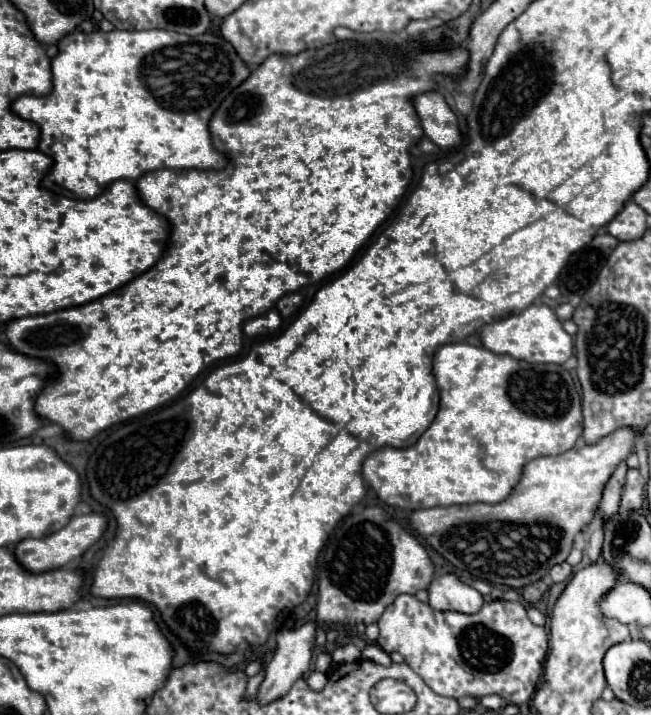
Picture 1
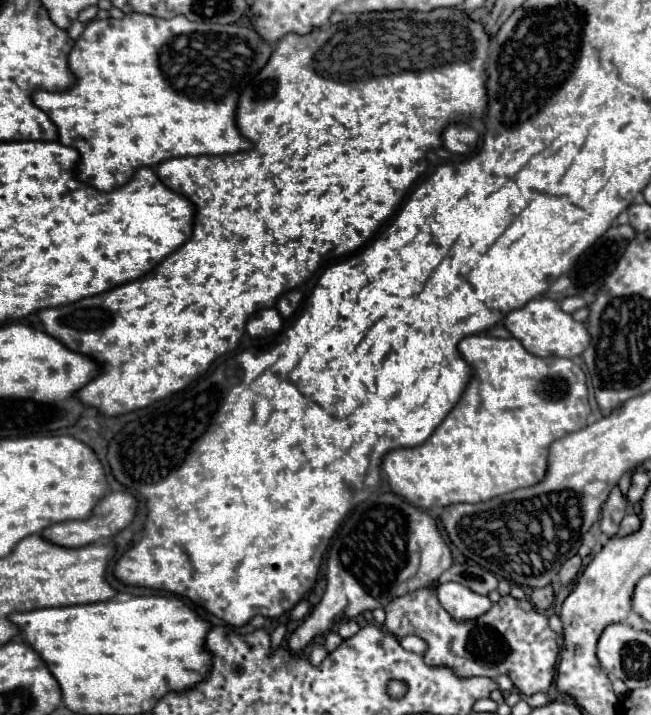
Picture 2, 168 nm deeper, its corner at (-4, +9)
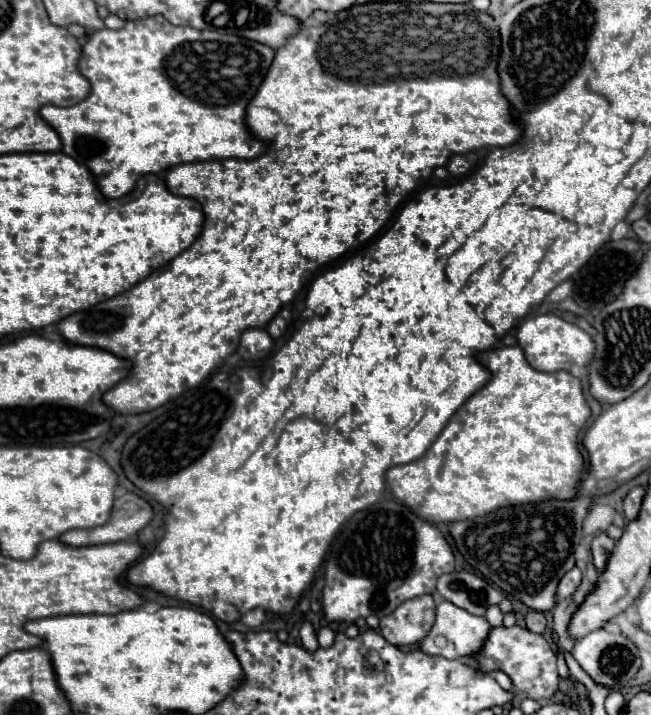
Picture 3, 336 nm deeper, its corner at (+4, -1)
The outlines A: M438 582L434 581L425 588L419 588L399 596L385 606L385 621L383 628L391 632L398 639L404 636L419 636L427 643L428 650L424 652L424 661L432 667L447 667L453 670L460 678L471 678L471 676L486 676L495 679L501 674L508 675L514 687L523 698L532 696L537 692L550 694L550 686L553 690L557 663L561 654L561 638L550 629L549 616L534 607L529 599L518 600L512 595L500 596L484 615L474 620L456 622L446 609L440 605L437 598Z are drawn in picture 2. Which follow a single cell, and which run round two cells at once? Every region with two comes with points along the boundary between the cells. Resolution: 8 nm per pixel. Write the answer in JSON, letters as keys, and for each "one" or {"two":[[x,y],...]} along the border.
{"A":"one"}

